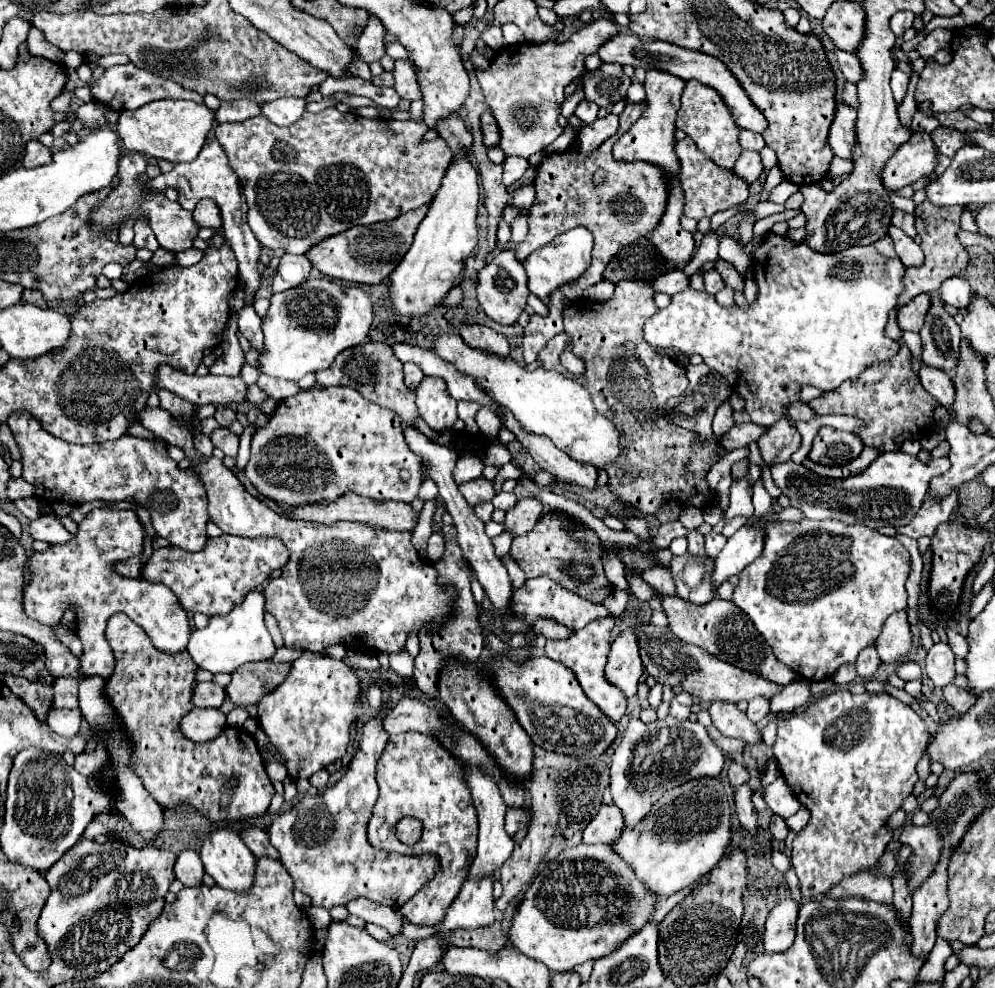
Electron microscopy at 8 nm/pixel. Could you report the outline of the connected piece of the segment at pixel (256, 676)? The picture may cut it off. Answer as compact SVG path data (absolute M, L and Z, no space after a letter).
M258 661L246 663L232 673L232 683L226 687L230 701L238 707L258 705L264 695L276 689L288 675L290 663L272 663Z

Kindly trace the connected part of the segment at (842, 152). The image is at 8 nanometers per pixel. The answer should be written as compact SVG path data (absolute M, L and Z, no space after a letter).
M842 101L838 103L828 141L834 155L842 159L852 159L852 149L856 145L856 109L848 107Z

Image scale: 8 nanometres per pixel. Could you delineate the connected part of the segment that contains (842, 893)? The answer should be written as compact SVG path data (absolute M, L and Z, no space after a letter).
M860 871L856 875L844 877L840 883L836 883L828 893L822 893L820 897L812 897L816 901L826 899L844 899L844 897L852 897L852 895L860 895L878 903L892 903L892 883L888 877L876 877L872 873Z

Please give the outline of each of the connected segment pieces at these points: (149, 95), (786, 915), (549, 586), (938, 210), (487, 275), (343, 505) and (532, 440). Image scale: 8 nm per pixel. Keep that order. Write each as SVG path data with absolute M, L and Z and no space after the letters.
M132 63L112 65L112 67L104 69L102 77L90 85L90 95L92 95L92 101L98 101L112 111L138 109L138 107L158 101L158 99L188 99L194 103L202 103L202 95L198 95L196 91L188 91L188 89L176 85L174 81L164 81L162 77L156 77L144 69L138 69Z
M792 899L780 901L770 911L764 933L766 953L782 953L792 947L796 935L796 919L798 919L798 907Z
M536 577L536 579L526 579L522 587L512 587L512 603L510 603L510 611L514 613L514 617L524 619L528 625L532 625L536 619L540 617L552 617L556 619L560 625L566 625L574 631L586 627L590 621L598 619L598 617L608 617L608 611L604 605L592 605L590 601L584 601L580 595L560 587L556 581L552 581L550 577Z
M928 199L916 207L916 229L922 237L920 249L924 251L924 263L918 269L906 269L904 271L904 291L900 293L896 301L896 309L900 309L904 303L914 299L920 293L936 293L944 279L958 275L968 265L968 253L960 245L956 233L960 231L960 215L964 207L952 205L952 207L938 207L932 205Z
M502 251L492 255L492 259L478 271L478 283L476 283L478 303L484 309L484 313L494 319L500 325L514 325L524 307L528 305L526 299L530 295L528 291L528 279L524 273L522 263L514 257L512 251Z
M346 493L346 495L342 495L338 501L334 501L334 503L316 503L316 505L304 505L304 507L296 507L296 509L288 509L288 507L282 507L282 509L286 509L288 511L288 517L290 519L302 519L302 521L316 521L316 523L336 523L336 521L360 521L360 523L368 523L368 525L372 525L372 527L382 527L382 529L396 529L396 531L414 531L414 527L416 527L416 523L418 523L418 517L420 517L420 513L416 513L414 509L412 509L412 505L404 505L402 501L372 501L370 497L360 497L360 495L356 495L356 493Z
M498 405L498 415L500 415L502 425L508 427L516 435L520 445L532 455L532 459L542 469L548 469L554 477L558 477L562 481L572 481L572 483L578 483L580 487L594 489L596 477L598 477L598 471L594 467L582 465L582 463L570 459L548 437L542 437L542 435L528 433L524 429L520 429L520 421L516 421L512 417L512 413L508 409L500 407L500 405Z

